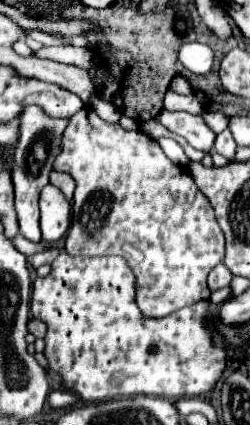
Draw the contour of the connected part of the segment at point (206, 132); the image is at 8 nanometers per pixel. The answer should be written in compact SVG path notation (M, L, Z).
M161 110L157 120L171 130L173 134L183 136L193 148L203 150L203 152L211 152L213 150L213 140L215 134L213 130L203 122L201 116L193 116L189 112L169 112L169 110Z

